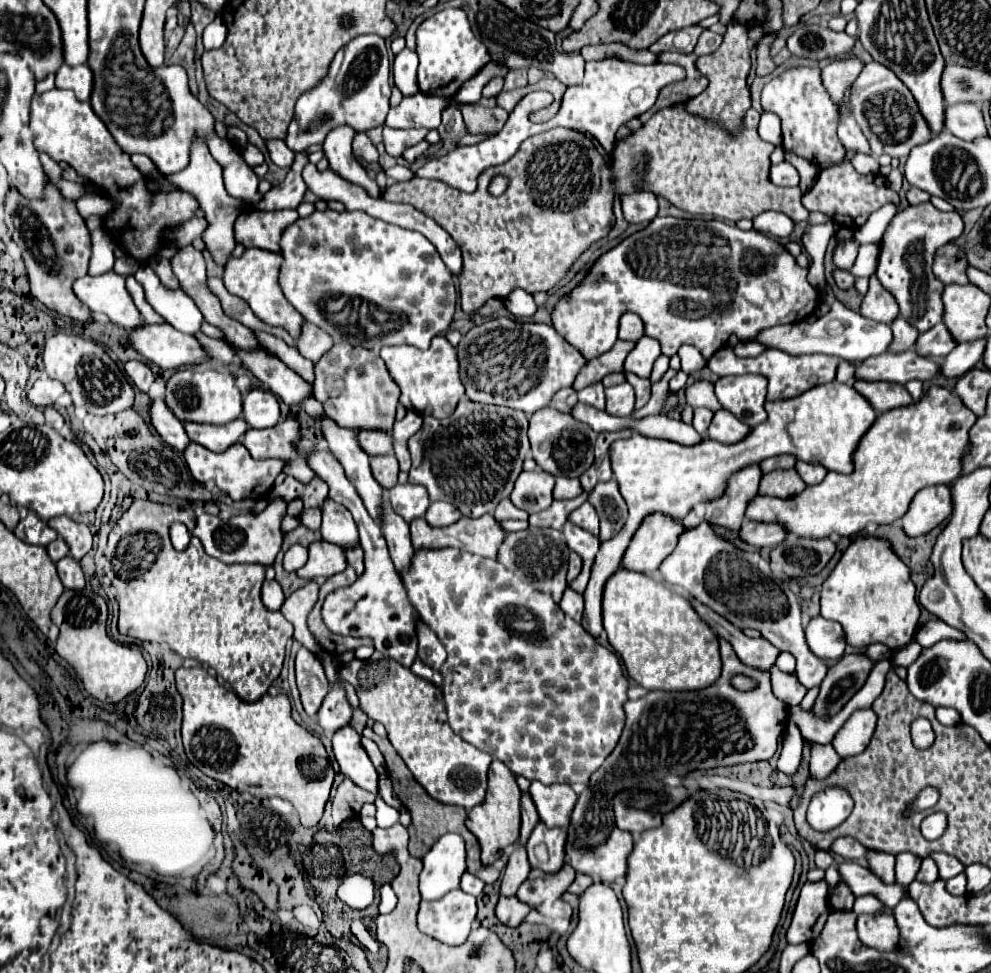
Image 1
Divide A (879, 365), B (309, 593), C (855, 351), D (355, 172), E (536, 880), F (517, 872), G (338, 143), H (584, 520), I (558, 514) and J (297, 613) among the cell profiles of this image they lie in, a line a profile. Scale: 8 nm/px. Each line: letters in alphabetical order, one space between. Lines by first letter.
A
B J
C
D G
E
F
H
I

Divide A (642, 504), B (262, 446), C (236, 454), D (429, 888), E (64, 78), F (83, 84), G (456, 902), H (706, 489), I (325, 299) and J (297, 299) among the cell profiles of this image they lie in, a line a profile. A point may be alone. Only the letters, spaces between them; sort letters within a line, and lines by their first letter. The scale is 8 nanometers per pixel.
A H
B
C
D
E F
G
I J

